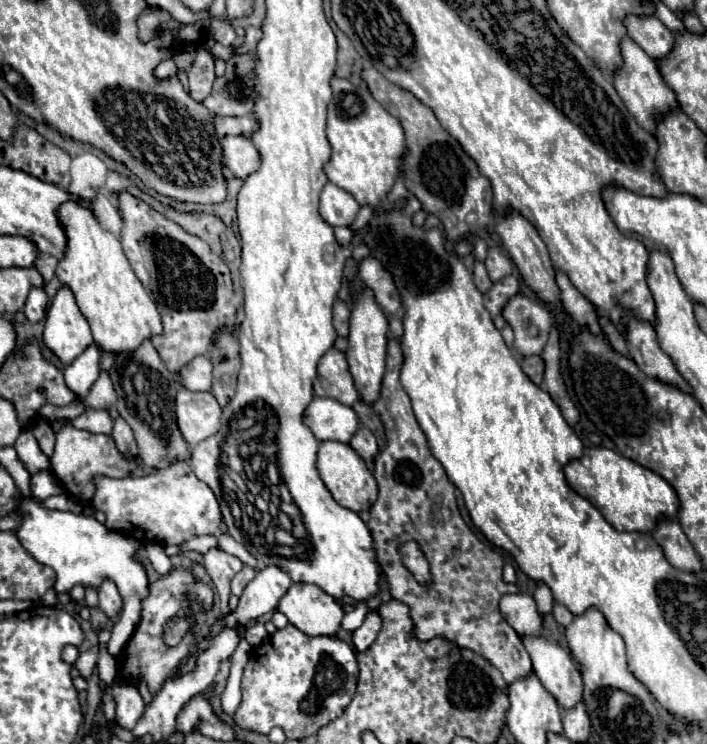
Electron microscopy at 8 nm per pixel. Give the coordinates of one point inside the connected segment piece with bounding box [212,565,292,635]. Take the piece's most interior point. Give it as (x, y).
(260, 597)

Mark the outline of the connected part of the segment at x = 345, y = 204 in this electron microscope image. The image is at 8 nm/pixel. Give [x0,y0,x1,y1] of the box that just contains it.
[320,183,360,227]

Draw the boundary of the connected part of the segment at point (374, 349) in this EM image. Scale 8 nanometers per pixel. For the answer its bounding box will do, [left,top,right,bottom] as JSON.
[348,295,388,405]

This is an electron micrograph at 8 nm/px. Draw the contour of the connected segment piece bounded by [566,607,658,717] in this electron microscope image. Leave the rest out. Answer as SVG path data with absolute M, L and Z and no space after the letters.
M590 607L586 609L582 615L576 615L572 619L572 623L566 627L566 639L568 645L574 653L574 657L580 661L582 665L582 679L584 679L584 701L606 687L614 687L614 689L622 689L630 695L634 695L636 699L642 701L642 707L648 709L650 716L658 715L656 707L654 707L654 699L650 695L650 691L628 671L628 663L626 663L626 653L624 653L624 641L622 637L610 629L608 621L604 619L604 615L596 609Z

